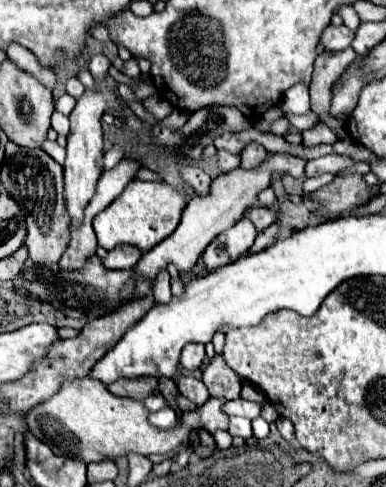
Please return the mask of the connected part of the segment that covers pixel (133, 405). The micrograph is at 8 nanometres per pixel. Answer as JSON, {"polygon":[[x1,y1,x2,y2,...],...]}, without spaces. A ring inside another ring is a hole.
{"polygon":[[65,378,61,382,61,388,57,394,53,394,47,402,37,404,29,414,25,416,27,428,31,434,35,434,39,440,49,444,55,454,59,456,77,456,83,462,101,462,105,458,115,460,117,456,125,456,127,452,137,452,143,456,151,454,167,454,169,450,175,450,189,434,191,430,205,428,207,432,215,430,227,430,227,414,223,414,221,406,225,404,225,398,211,396,203,406,199,406,193,412,185,412,179,420,177,430,157,430,147,422,149,412,145,406,131,398,119,398,113,396,101,380,95,378]]}

